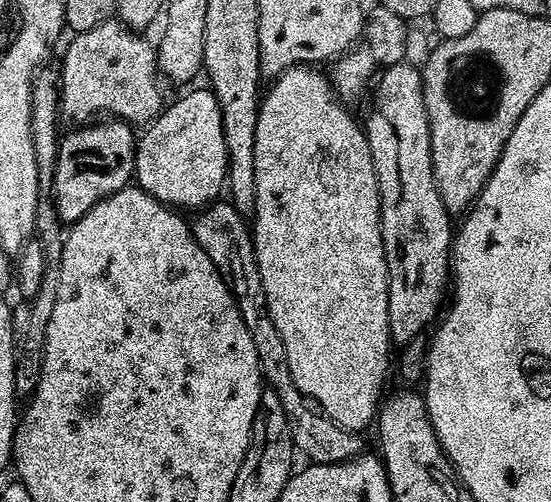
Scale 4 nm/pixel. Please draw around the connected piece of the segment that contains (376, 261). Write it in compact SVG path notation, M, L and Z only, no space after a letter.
M298 63L292 69L277 74L273 85L264 90L257 107L257 122L255 123L255 212L251 217L251 232L253 234L253 254L257 257L259 275L263 279L263 291L267 295L267 307L271 311L271 319L275 323L275 331L283 335L283 347L287 351L287 364L291 367L291 379L295 379L295 387L305 394L306 398L315 402L316 408L320 409L325 416L330 417L333 422L344 429L362 431L374 424L379 412L379 402L382 400L381 384L385 381L385 372L389 369L389 349L391 350L391 338L389 335L389 320L387 319L387 287L389 286L389 276L387 275L387 263L385 262L385 252L383 251L383 235L381 234L381 200L379 199L379 179L375 179L375 163L371 159L371 147L365 138L364 128L344 109L342 102L335 96L335 90L330 78L320 73L320 68L310 67L305 63Z

